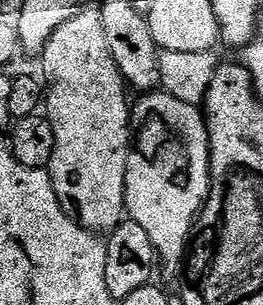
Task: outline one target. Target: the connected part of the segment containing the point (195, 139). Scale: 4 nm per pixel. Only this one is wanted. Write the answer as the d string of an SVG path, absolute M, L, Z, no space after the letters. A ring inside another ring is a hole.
M151 90L133 101L130 114L132 147L126 171L126 216L152 242L160 257L160 272L174 280L183 275L188 245L196 228L198 214L206 205L210 193L210 139L205 115L195 105L180 102L180 98L165 90Z

